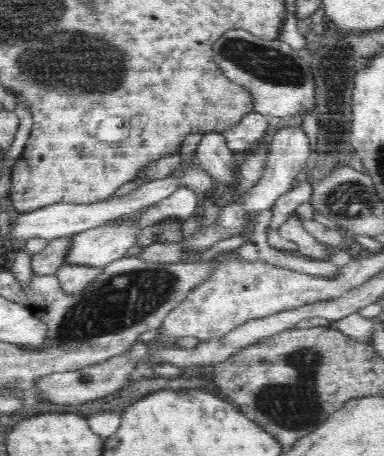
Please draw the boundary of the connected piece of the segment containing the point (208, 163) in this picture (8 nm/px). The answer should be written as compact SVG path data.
M218 132L204 134L196 146L196 158L200 161L202 170L210 173L210 176L222 182L222 185L229 187L238 179L234 156L226 140Z

